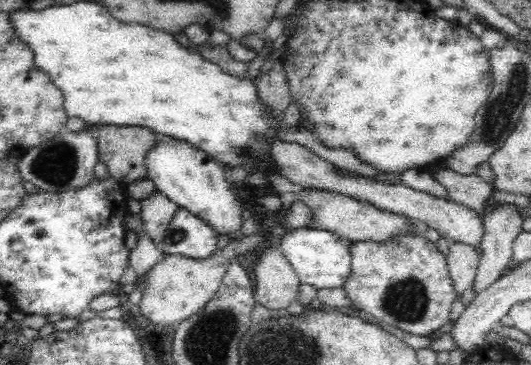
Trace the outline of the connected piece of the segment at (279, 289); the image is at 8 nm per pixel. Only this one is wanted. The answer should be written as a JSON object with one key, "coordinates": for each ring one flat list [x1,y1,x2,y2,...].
{"coordinates":[[279,247,264,249,254,266,254,301,268,309,284,309,296,301,302,283]]}

